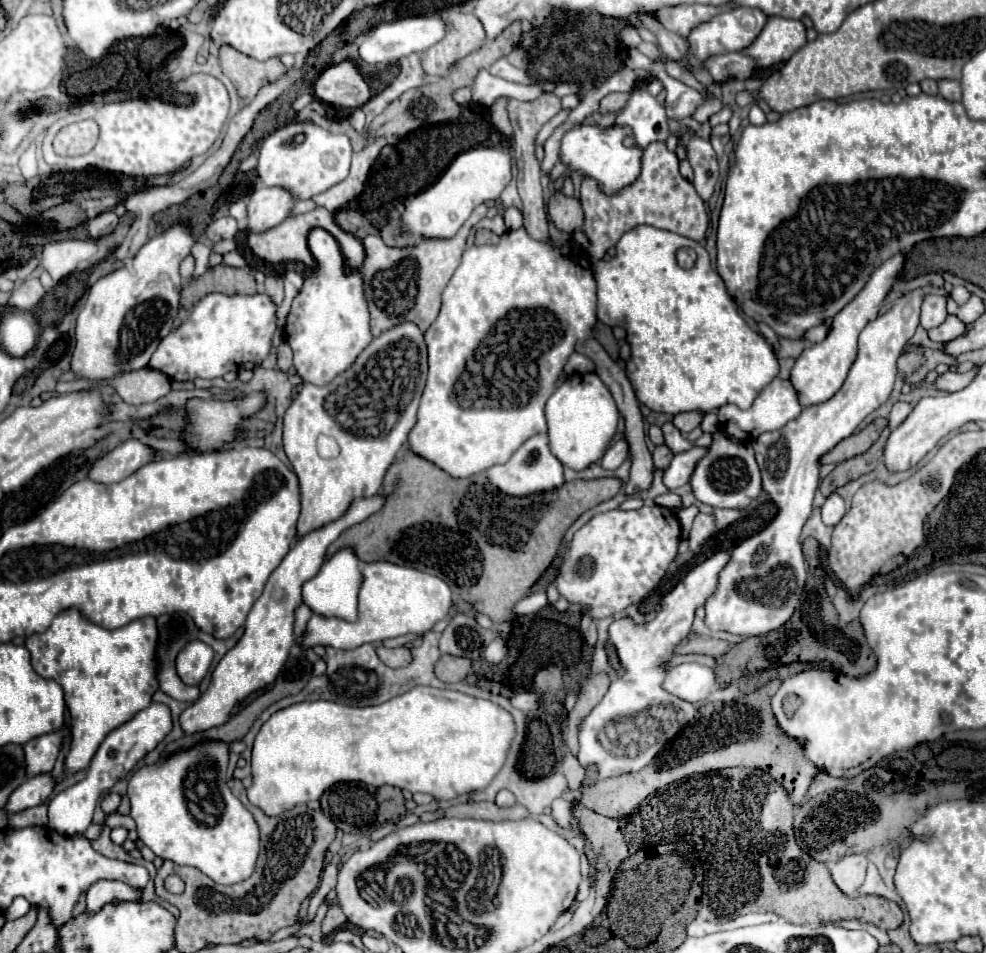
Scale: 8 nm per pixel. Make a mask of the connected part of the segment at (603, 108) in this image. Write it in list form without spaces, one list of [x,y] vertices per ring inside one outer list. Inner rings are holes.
[[[610,93],[606,95],[602,101],[600,101],[600,115],[606,115],[606,113],[614,113],[618,109],[624,107],[624,103],[628,101],[628,93]]]

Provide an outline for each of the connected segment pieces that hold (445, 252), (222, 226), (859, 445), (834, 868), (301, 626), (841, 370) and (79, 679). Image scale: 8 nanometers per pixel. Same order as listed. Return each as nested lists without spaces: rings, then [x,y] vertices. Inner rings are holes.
[[[486,205],[476,207],[470,219],[464,223],[464,227],[452,239],[420,239],[414,247],[388,247],[376,235],[368,235],[362,241],[366,247],[362,273],[366,281],[366,299],[370,305],[374,337],[402,321],[412,321],[422,331],[426,331],[432,325],[440,309],[442,291],[448,285],[456,267],[460,265],[468,233],[482,217],[486,217],[486,211]]]
[[[222,217],[222,219],[216,219],[208,225],[206,229],[206,237],[210,241],[222,241],[222,239],[232,239],[234,235],[238,233],[238,223],[234,217]]]
[[[876,419],[872,423],[868,423],[862,431],[858,431],[856,435],[850,435],[846,439],[842,439],[832,451],[828,451],[826,455],[820,457],[820,463],[826,465],[826,463],[840,463],[840,461],[846,461],[850,457],[856,457],[864,451],[870,449],[870,445],[880,437],[882,429],[886,427],[886,419]]]
[[[850,853],[844,855],[844,859],[836,859],[836,861],[828,861],[825,863],[834,883],[850,897],[858,895],[860,885],[864,883],[866,877],[866,865],[868,859],[864,853]]]
[[[300,605],[296,609],[296,625],[294,625],[294,635],[298,637],[298,647],[302,647],[302,637],[304,637],[304,631],[306,631],[306,623],[308,619],[312,617],[312,611],[306,607],[306,605]]]
[[[900,251],[892,259],[884,261],[872,273],[866,287],[832,319],[832,325],[830,325],[830,331],[828,331],[826,339],[816,343],[816,345],[806,347],[802,351],[802,355],[796,359],[790,381],[796,387],[796,391],[800,393],[800,403],[802,405],[824,403],[842,387],[842,383],[848,375],[848,369],[852,367],[852,363],[856,359],[856,353],[858,353],[858,335],[866,327],[868,321],[878,317],[880,307],[886,303],[888,293],[892,291],[894,283],[900,279],[900,275],[904,271],[904,261],[906,261],[906,251]]]
[[[66,609],[60,615],[54,617],[52,625],[44,633],[34,633],[26,639],[26,647],[32,655],[32,667],[38,675],[46,679],[54,679],[64,689],[64,699],[70,713],[70,725],[72,725],[72,743],[66,757],[66,771],[76,773],[80,769],[86,769],[98,749],[98,745],[104,741],[104,737],[126,723],[132,715],[146,709],[152,703],[152,695],[158,689],[156,683],[156,619],[154,617],[142,617],[136,619],[120,629],[104,629],[100,625],[94,625],[86,621],[76,609]]]

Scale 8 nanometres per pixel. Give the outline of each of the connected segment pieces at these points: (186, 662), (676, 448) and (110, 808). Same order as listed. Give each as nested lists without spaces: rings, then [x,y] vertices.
[[[200,639],[190,641],[176,659],[176,669],[180,679],[186,685],[198,685],[208,673],[212,659],[214,659],[214,651],[210,645],[202,643]]]
[[[664,423],[664,425],[662,425],[662,431],[664,431],[666,445],[668,445],[674,453],[682,453],[682,451],[694,447],[694,443],[692,443],[692,441],[686,441],[672,423]]]
[[[108,793],[108,795],[104,795],[104,799],[102,799],[102,811],[108,815],[108,813],[114,813],[116,809],[118,809],[118,805],[120,805],[120,795],[118,793]]]

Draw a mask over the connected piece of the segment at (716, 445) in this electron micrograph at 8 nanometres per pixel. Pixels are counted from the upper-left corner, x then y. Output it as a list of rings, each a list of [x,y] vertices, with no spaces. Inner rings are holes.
[[[724,431],[714,433],[714,443],[710,445],[710,451],[706,457],[696,465],[696,471],[690,479],[692,491],[698,501],[720,507],[720,509],[744,509],[748,507],[760,493],[762,493],[762,479],[756,459],[752,457],[752,445],[732,439]]]

